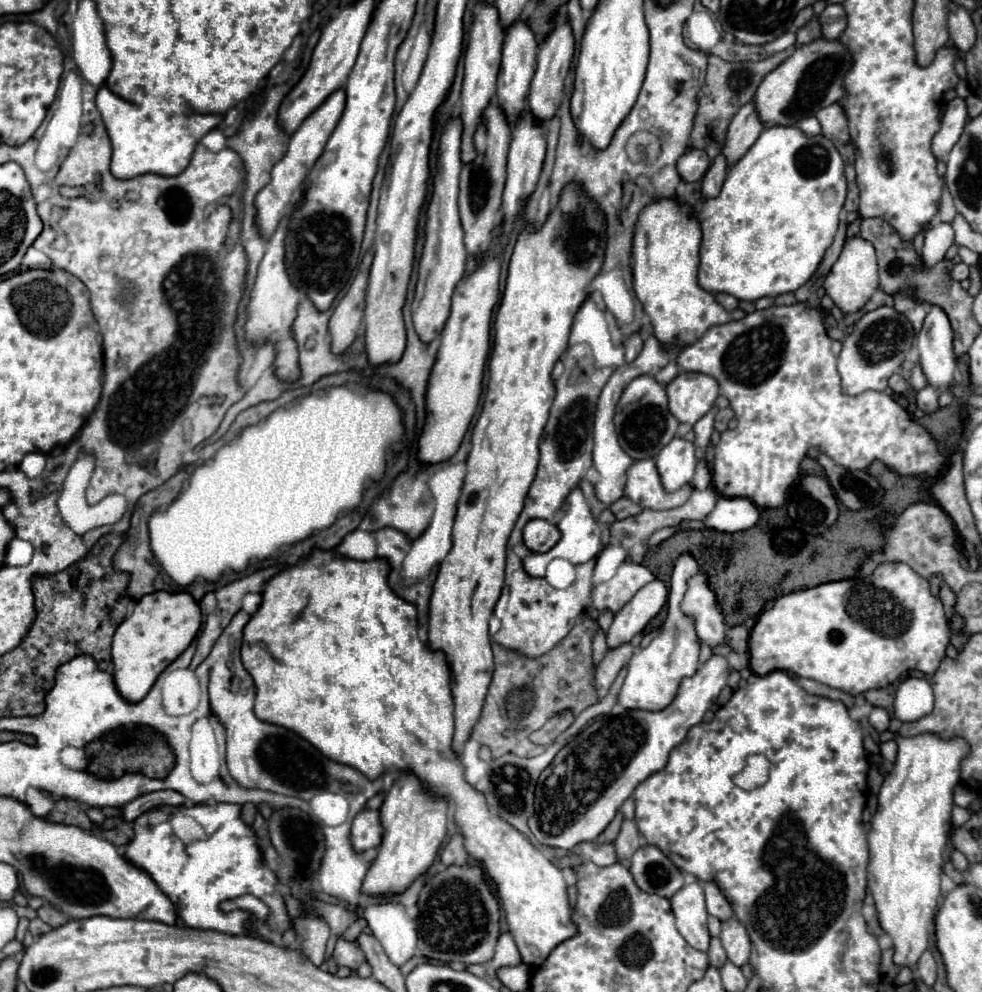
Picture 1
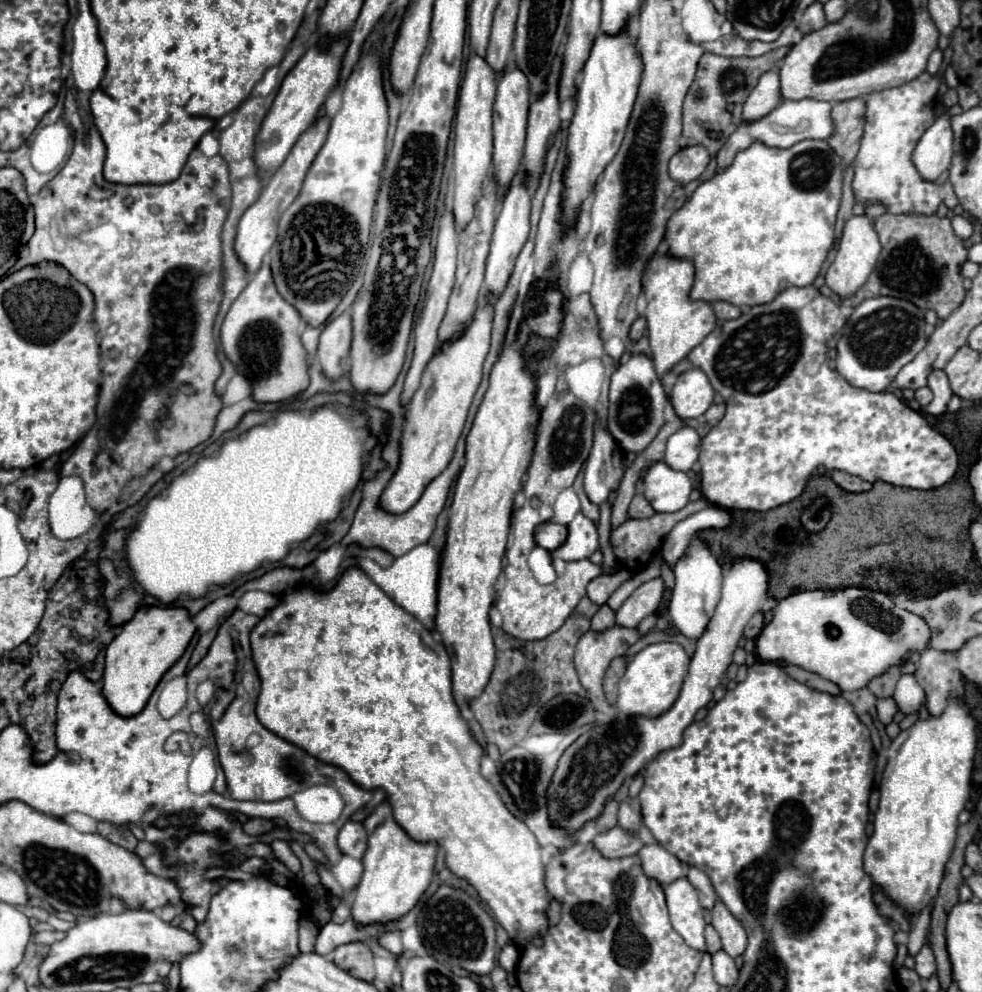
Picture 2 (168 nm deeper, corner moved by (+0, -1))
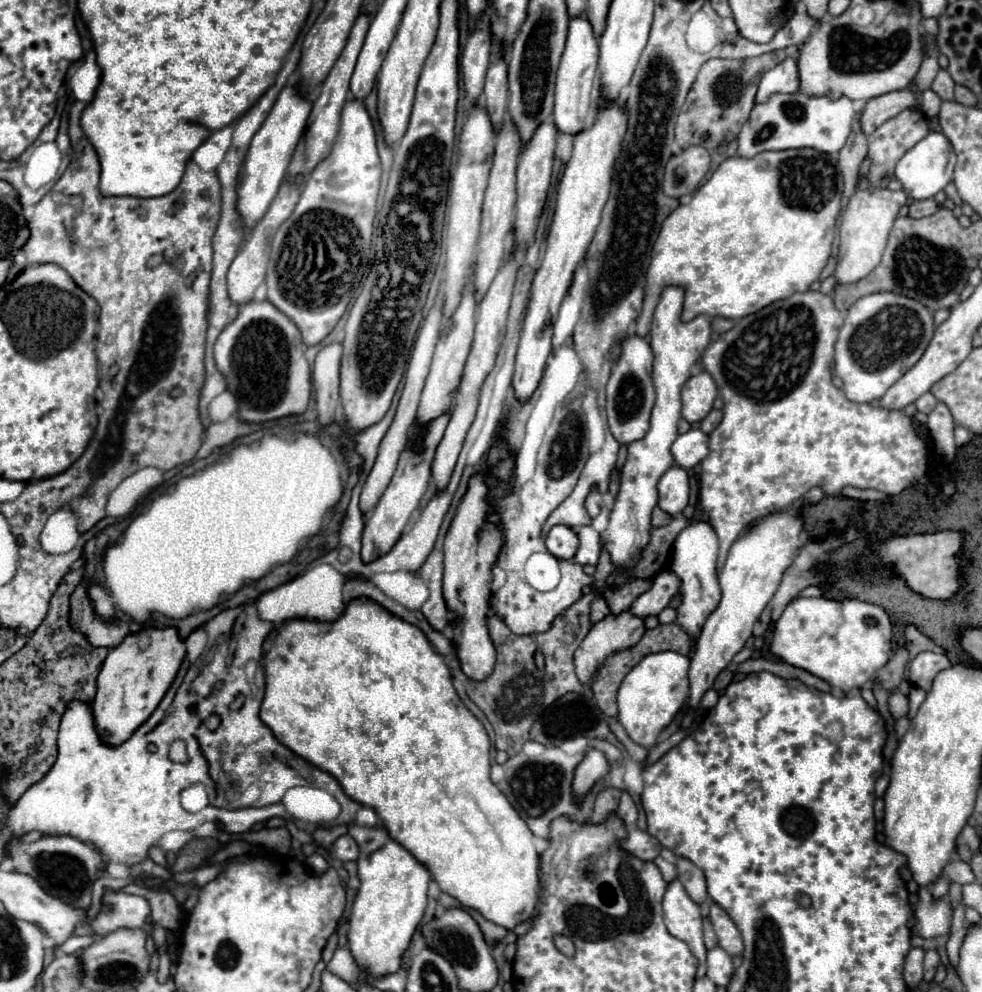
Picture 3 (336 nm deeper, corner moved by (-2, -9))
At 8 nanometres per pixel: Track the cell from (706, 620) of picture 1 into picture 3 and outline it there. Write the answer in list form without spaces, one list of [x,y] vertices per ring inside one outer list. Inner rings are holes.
[[[692,523],[676,537],[674,549],[672,549],[672,567],[670,567],[682,583],[680,585],[682,601],[680,601],[680,607],[676,609],[678,611],[676,623],[680,629],[684,629],[688,633],[688,637],[692,641],[698,639],[708,615],[720,603],[716,561],[718,561],[718,537],[708,523]]]

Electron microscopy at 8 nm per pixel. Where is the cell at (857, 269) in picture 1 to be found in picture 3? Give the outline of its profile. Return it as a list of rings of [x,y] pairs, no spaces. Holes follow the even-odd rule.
[[[868,159],[862,165],[862,179],[858,185],[858,191],[850,199],[842,223],[840,223],[840,253],[838,253],[838,267],[834,273],[836,283],[848,285],[848,283],[858,283],[866,275],[870,275],[882,259],[882,251],[886,247],[888,233],[892,229],[892,223],[898,215],[898,209],[906,203],[906,193],[904,191],[890,191],[890,189],[868,189],[868,183],[864,179],[868,171]]]

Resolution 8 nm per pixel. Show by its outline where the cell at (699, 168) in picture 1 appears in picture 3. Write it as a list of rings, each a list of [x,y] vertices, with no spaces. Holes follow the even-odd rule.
[[[704,147],[684,149],[680,155],[674,155],[664,173],[664,193],[670,197],[682,197],[696,191],[710,167],[710,153]]]

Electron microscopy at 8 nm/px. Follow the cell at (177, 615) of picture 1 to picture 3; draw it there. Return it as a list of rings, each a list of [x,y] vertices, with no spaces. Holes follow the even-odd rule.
[[[152,627],[146,631],[130,633],[108,653],[98,675],[98,691],[92,701],[94,721],[102,741],[106,741],[108,745],[120,745],[130,739],[130,735],[152,715],[152,711],[162,701],[180,669],[184,655],[186,643],[180,639],[176,627]]]

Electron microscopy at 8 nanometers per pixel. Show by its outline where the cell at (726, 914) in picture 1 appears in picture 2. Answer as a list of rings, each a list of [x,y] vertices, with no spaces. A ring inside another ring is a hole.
[[[690,865],[688,867],[688,873],[686,873],[686,879],[694,885],[694,889],[698,891],[698,897],[700,897],[700,905],[704,909],[712,909],[714,903],[716,903],[716,893],[714,893],[714,887],[708,879],[706,873],[702,873],[698,867]]]

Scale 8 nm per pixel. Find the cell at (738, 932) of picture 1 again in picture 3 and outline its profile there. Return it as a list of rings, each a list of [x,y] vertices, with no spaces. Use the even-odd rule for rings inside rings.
[[[712,903],[710,905],[710,921],[714,925],[714,931],[718,935],[718,941],[720,941],[720,947],[730,955],[742,955],[744,951],[744,945],[742,945],[742,937],[740,937],[740,931],[736,929],[734,921],[728,917],[728,913],[724,909],[720,909],[720,905]]]

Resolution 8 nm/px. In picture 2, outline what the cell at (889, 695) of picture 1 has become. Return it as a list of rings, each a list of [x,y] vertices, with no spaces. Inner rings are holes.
[[[894,665],[890,669],[886,669],[886,673],[882,673],[880,677],[874,677],[870,683],[868,683],[868,689],[876,695],[876,697],[890,697],[894,693],[894,687],[902,675],[900,671],[902,667],[900,665]]]

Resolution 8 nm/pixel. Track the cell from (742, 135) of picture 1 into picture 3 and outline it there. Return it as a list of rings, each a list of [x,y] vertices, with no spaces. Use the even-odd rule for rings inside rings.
[[[788,57],[780,65],[770,69],[768,73],[764,73],[764,77],[762,77],[760,85],[758,85],[756,103],[766,103],[770,99],[770,95],[774,95],[774,93],[798,91],[798,83],[800,81],[798,81],[796,59]]]

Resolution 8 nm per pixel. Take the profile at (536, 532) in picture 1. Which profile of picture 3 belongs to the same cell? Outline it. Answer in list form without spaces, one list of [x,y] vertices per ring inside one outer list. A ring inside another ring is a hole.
[[[556,525],[550,529],[546,537],[546,549],[558,559],[572,559],[578,549],[578,537],[572,529],[564,525]]]

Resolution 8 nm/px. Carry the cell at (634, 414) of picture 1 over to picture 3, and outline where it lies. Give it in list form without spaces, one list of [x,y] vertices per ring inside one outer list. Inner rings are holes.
[[[630,337],[622,343],[622,355],[612,369],[610,381],[606,385],[606,413],[608,425],[614,439],[622,445],[630,445],[634,441],[644,439],[650,429],[650,415],[656,401],[654,385],[652,385],[652,349],[646,339]]]

